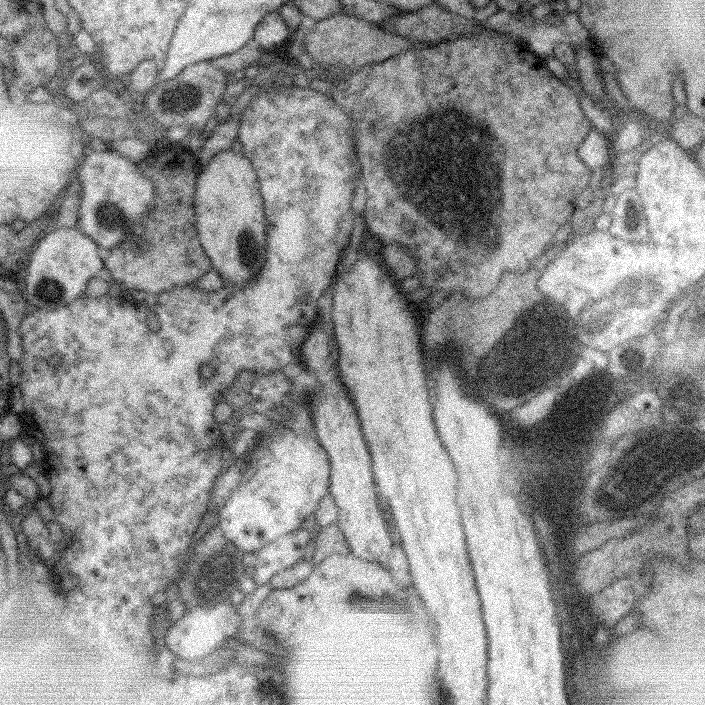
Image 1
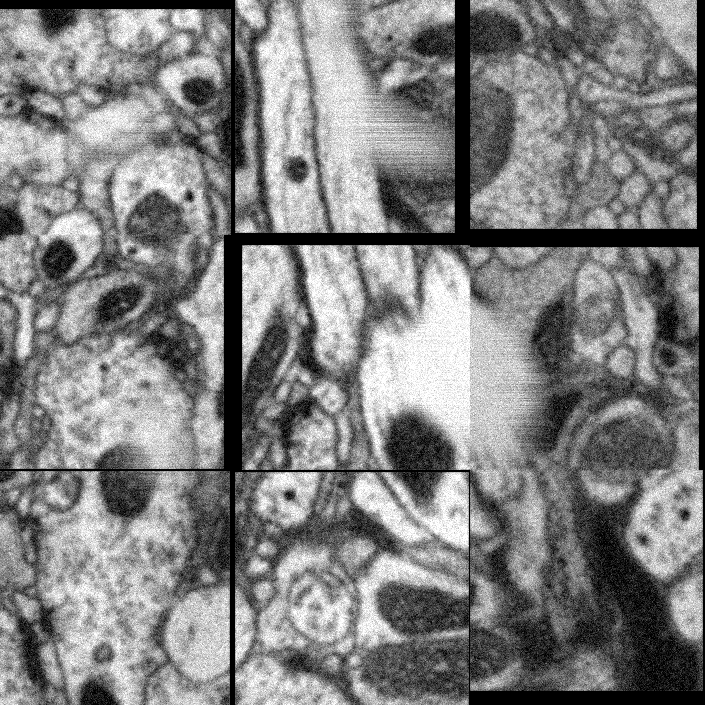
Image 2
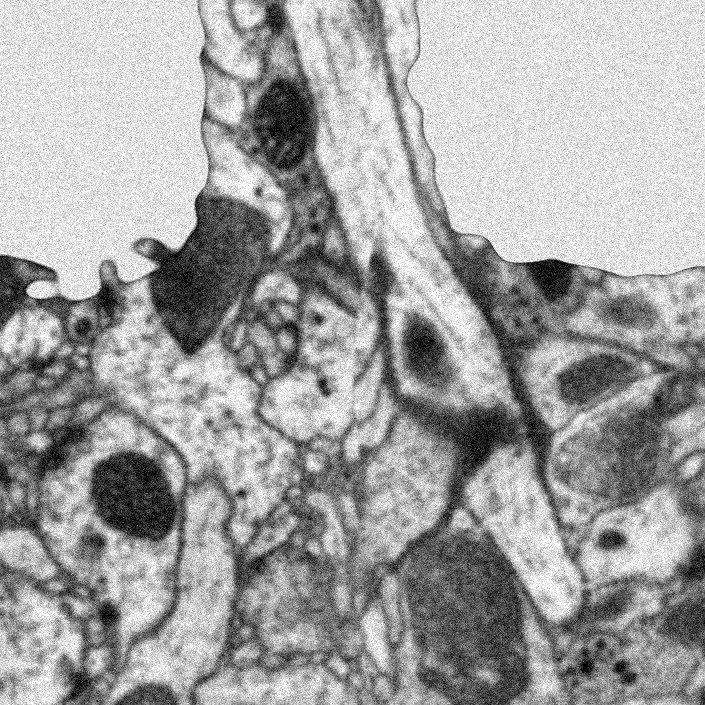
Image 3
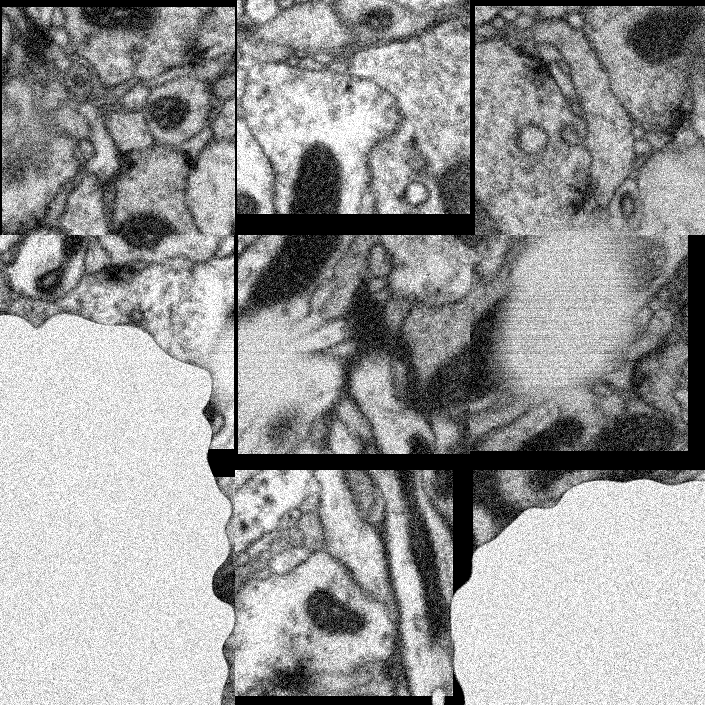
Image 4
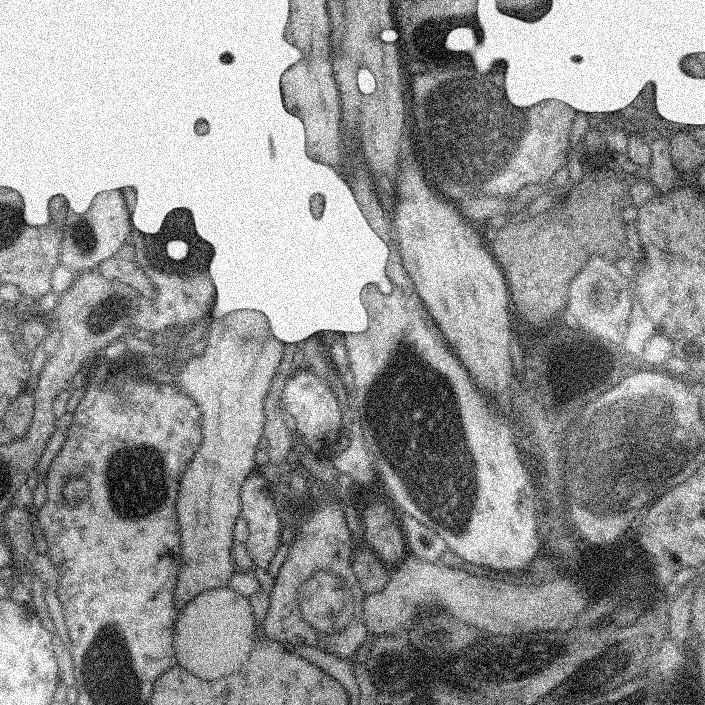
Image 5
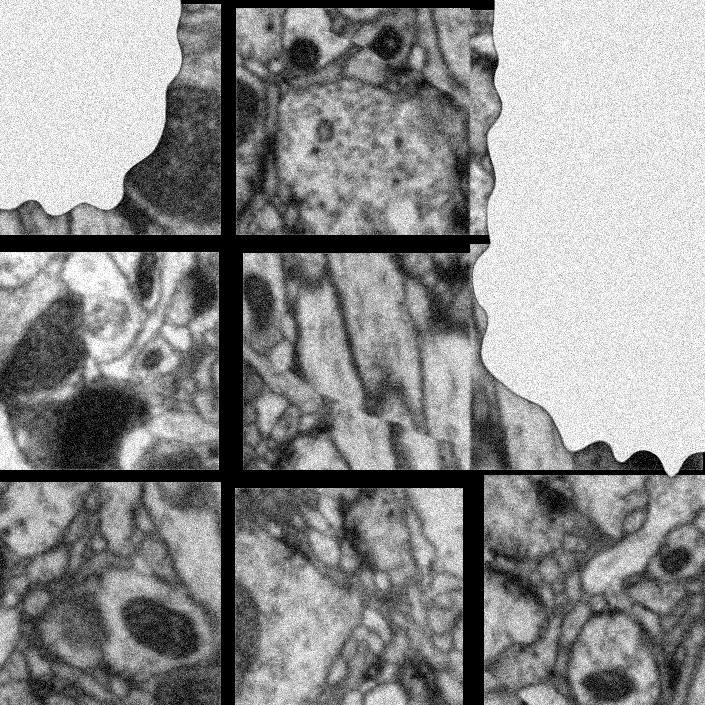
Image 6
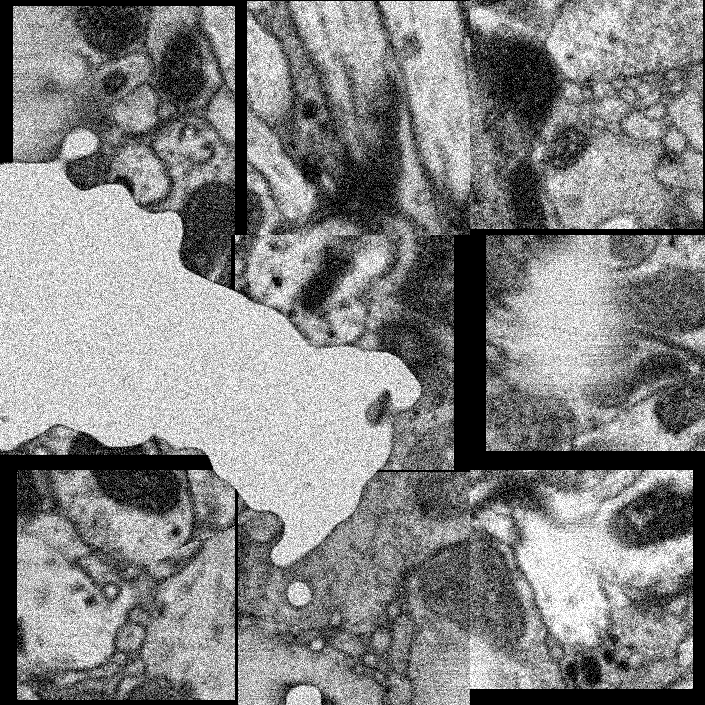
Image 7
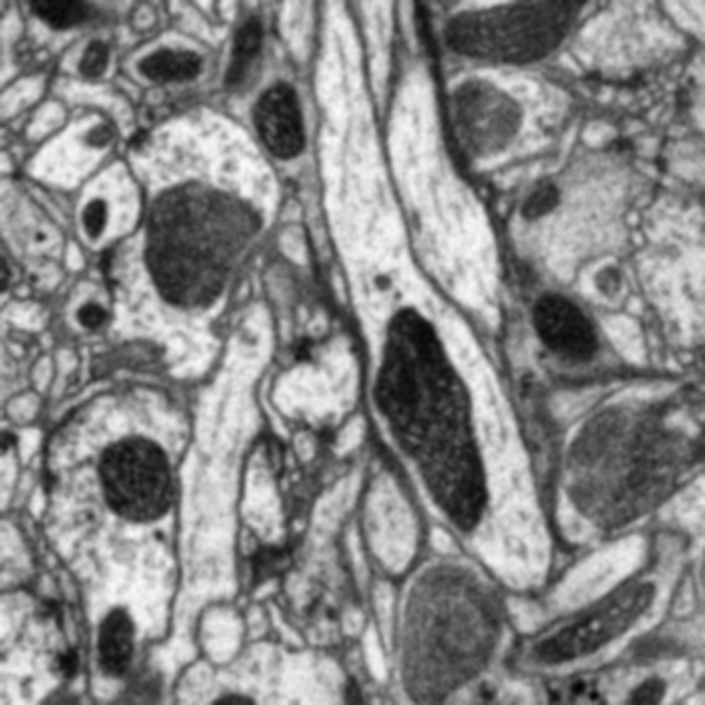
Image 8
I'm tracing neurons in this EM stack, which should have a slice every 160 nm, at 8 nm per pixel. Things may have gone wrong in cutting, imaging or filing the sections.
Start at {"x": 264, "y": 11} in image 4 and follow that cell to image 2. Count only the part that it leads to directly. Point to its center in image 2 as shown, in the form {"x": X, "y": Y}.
{"x": 250, "y": 11}

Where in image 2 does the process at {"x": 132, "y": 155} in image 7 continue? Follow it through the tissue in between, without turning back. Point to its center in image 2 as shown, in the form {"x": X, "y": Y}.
{"x": 68, "y": 240}

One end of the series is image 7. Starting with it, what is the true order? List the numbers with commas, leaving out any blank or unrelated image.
7, 3, 8, 5, 2, 6, 1, 4

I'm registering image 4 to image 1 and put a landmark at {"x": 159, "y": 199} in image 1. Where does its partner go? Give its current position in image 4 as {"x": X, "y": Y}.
{"x": 160, "y": 206}

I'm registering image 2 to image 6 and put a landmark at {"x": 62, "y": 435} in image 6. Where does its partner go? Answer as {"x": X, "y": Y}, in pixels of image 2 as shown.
{"x": 553, "y": 436}

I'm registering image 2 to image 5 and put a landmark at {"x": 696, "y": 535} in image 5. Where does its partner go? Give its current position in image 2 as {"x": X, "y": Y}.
{"x": 694, "y": 521}

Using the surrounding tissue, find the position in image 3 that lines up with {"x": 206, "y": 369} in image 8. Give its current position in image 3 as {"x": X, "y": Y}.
{"x": 206, "y": 388}

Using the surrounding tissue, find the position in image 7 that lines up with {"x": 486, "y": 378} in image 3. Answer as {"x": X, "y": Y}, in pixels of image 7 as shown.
{"x": 512, "y": 372}

